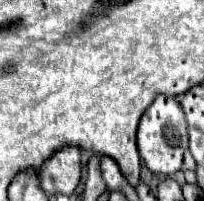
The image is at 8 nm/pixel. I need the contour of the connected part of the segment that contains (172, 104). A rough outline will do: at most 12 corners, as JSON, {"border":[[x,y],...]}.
{"border":[[156,96],[136,130],[154,174],[182,168],[186,118],[172,96]]}

